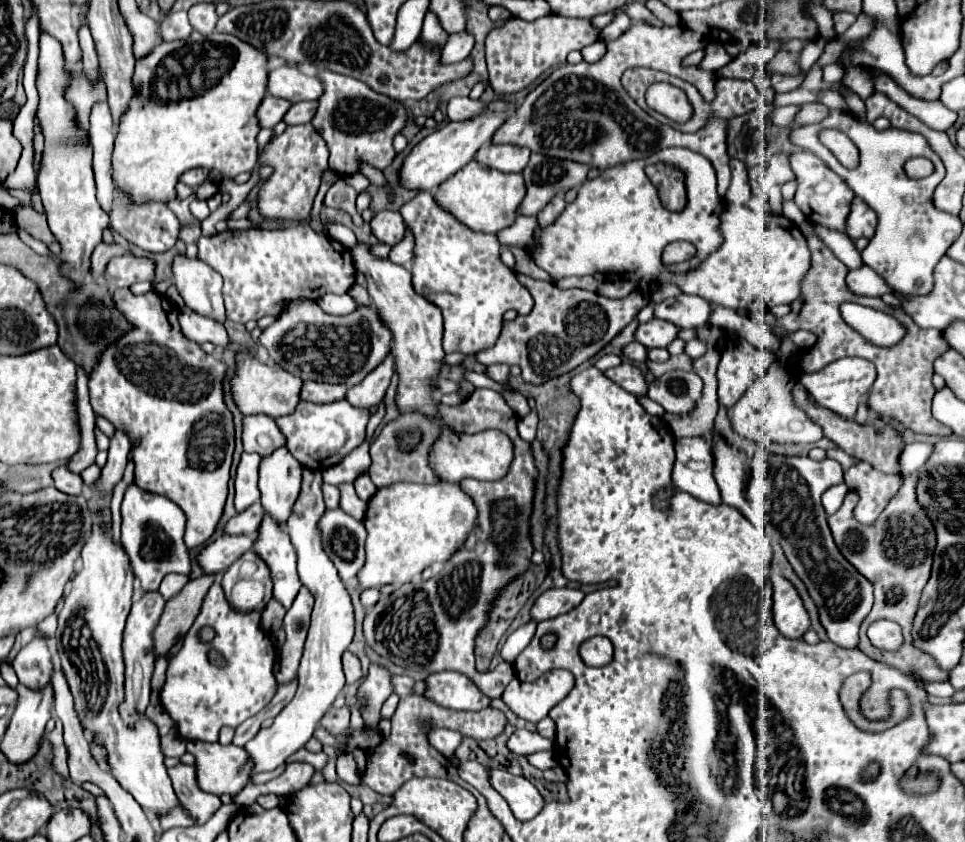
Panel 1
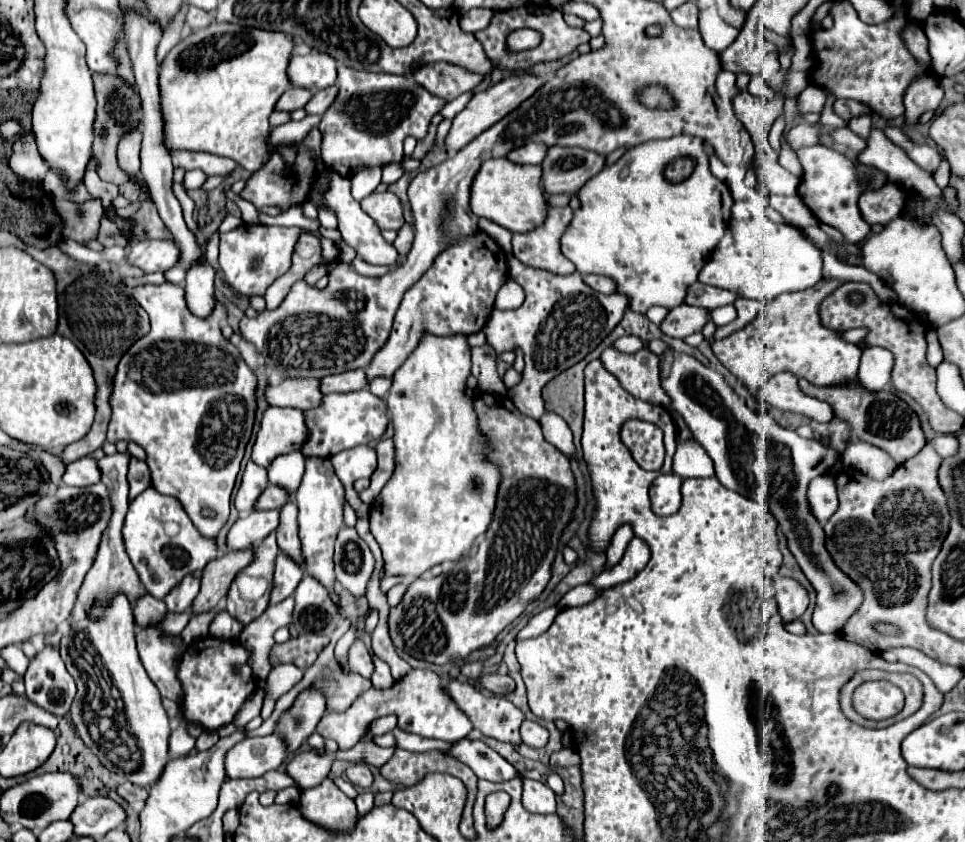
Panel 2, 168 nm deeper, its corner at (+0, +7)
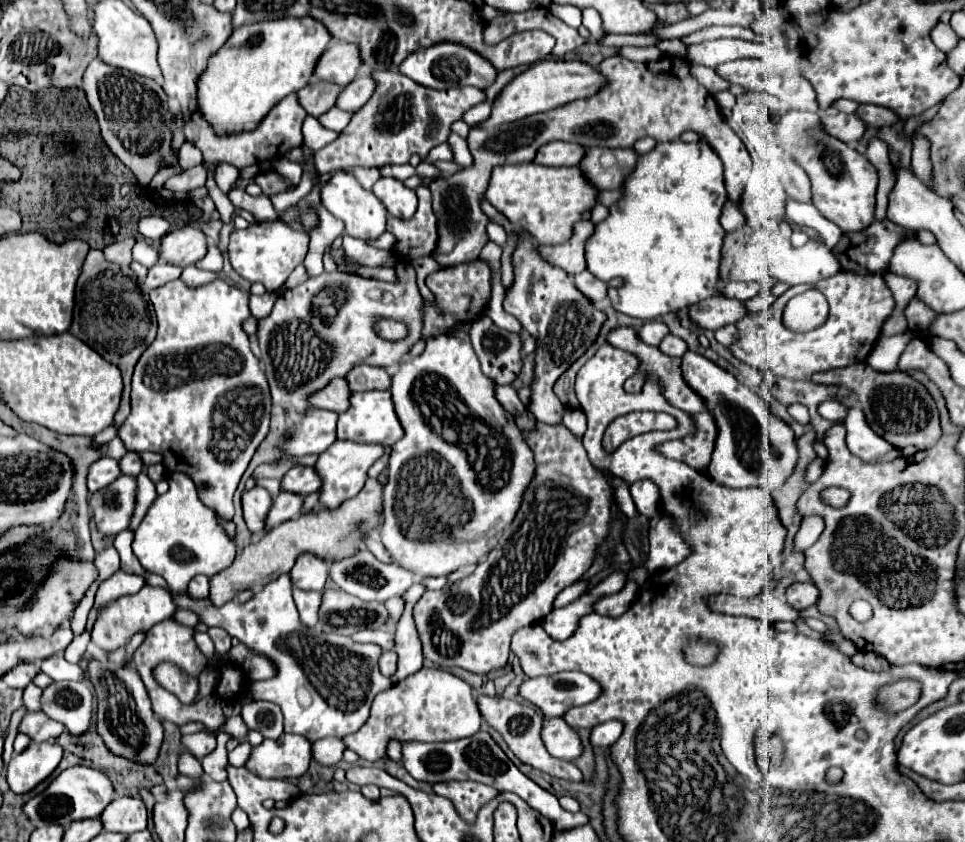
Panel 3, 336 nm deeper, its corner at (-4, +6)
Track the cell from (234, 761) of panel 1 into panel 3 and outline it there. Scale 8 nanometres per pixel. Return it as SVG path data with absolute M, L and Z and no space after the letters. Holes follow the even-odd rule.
M283 734L277 740L263 740L261 746L253 748L245 766L263 778L301 778L309 770L311 758L311 742L307 738Z

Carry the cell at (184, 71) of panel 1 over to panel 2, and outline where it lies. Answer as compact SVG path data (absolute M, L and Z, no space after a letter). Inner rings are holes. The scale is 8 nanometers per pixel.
M211 23L183 37L159 65L163 145L171 151L203 151L229 157L247 171L259 169L269 157L269 117L279 95L289 87L287 61L293 39L285 33L249 29L233 23Z

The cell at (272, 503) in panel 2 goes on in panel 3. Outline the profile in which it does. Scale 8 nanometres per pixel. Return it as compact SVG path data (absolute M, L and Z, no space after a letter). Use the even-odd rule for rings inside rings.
M293 466L281 480L283 490L295 490L297 494L309 496L321 488L321 476L317 474L315 466Z

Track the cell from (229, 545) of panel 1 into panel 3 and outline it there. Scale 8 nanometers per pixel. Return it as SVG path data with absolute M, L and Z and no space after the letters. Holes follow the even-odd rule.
M281 492L273 504L273 508L269 510L269 516L267 516L267 530L281 524L281 522L287 522L289 518L295 518L301 514L303 510L303 500L305 496L301 494L295 494L295 492Z

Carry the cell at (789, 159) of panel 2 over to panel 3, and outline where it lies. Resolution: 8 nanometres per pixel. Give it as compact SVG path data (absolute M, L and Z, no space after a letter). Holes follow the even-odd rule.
M839 112L837 116L823 116L821 120L829 134L833 134L835 138L839 138L847 144L855 144L865 134L865 128L867 128L867 124L863 122L863 118L859 114Z

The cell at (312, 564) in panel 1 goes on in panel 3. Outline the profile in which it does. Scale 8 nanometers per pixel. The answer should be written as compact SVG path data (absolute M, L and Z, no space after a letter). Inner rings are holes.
M337 440L335 446L329 446L317 460L315 468L319 476L323 478L321 486L321 506L335 508L339 502L345 502L347 498L353 498L365 484L367 480L367 470L371 468L373 462L381 460L385 456L385 446L383 444L365 444L365 442L353 442L353 440Z

